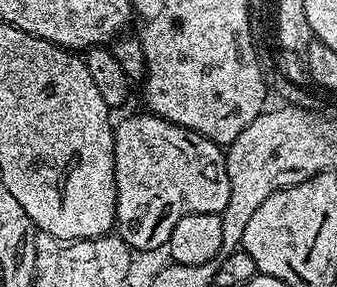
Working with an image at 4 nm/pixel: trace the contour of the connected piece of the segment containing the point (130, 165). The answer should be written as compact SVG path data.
M148 111L140 112L135 114L134 117L123 118L121 122L118 120L113 130L113 162L115 163L115 187L117 188L115 233L116 236L122 237L127 242L130 250L136 251L138 254L140 254L139 252L149 253L152 249L164 250L171 239L171 231L175 231L175 223L179 223L179 219L183 215L191 215L192 213L222 214L231 196L230 180L228 179L227 163L225 162L226 154L223 152L222 146L217 145L211 139L207 139L195 131L179 127L175 123L165 121L161 117L154 117Z

